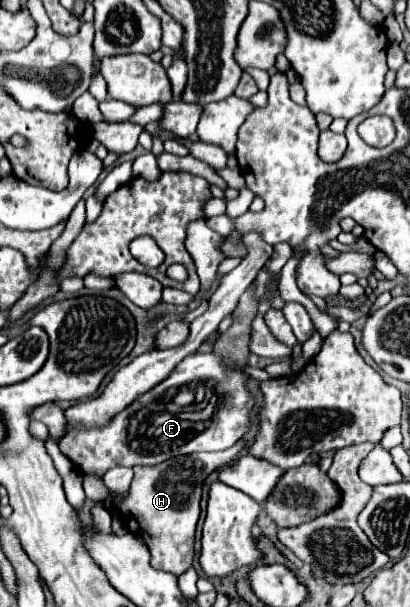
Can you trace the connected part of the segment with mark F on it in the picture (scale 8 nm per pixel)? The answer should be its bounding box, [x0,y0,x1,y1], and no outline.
[58,354,254,476]

